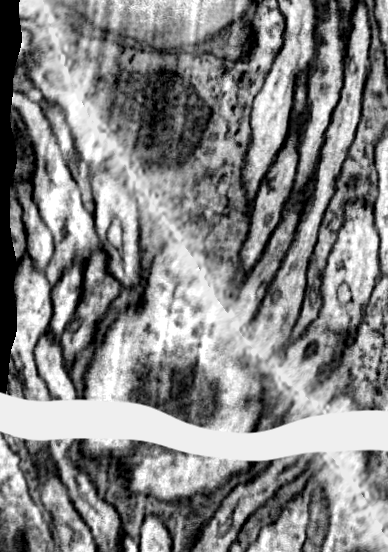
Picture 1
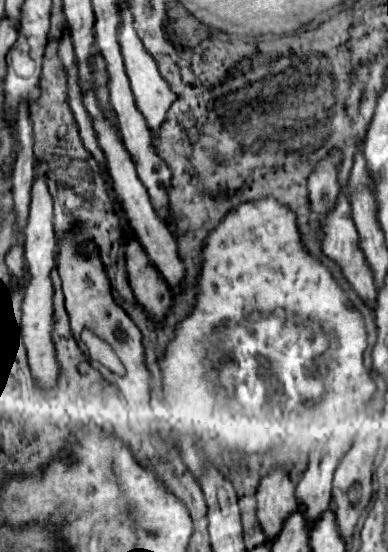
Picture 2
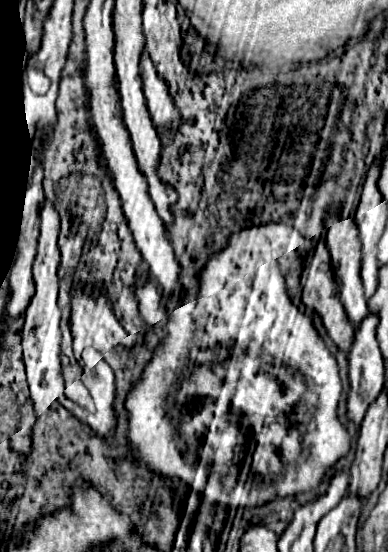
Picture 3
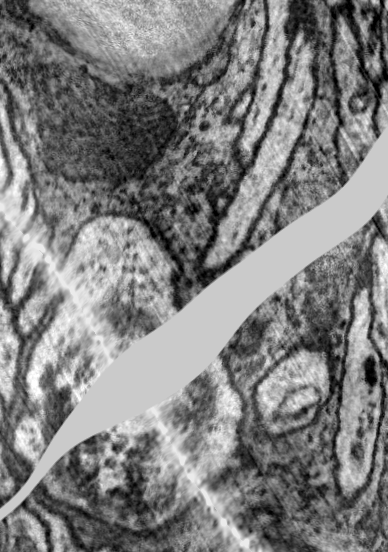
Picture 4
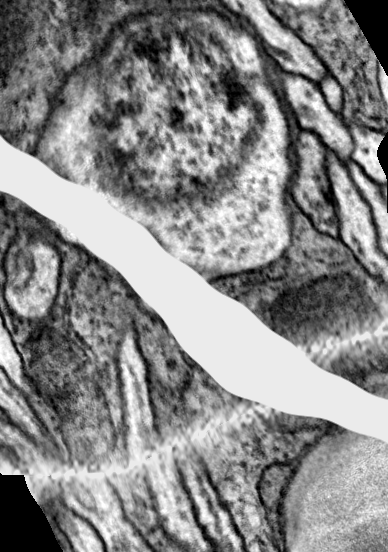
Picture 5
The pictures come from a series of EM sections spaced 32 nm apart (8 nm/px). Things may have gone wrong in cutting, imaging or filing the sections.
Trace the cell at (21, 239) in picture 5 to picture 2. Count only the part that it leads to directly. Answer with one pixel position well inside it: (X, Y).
(89, 304)

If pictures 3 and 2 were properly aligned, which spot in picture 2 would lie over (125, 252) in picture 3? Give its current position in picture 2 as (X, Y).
(118, 231)

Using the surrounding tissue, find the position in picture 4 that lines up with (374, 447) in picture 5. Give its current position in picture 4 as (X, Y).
(109, 41)

